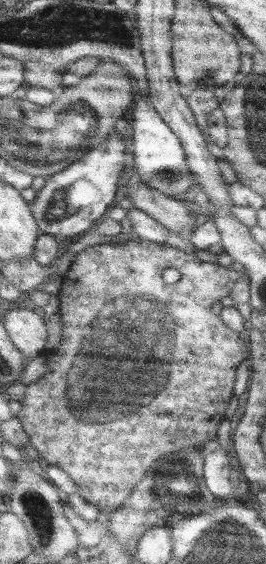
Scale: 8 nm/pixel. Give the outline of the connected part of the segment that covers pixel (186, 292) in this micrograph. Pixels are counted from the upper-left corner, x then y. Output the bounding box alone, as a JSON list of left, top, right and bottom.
[17,232,249,516]

